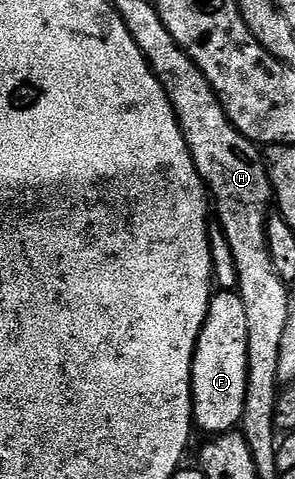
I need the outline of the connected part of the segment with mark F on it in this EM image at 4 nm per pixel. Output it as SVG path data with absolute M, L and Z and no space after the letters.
M217 291L210 300L204 328L197 338L191 374L191 413L193 423L217 436L233 431L242 420L247 396L248 316L237 291Z

